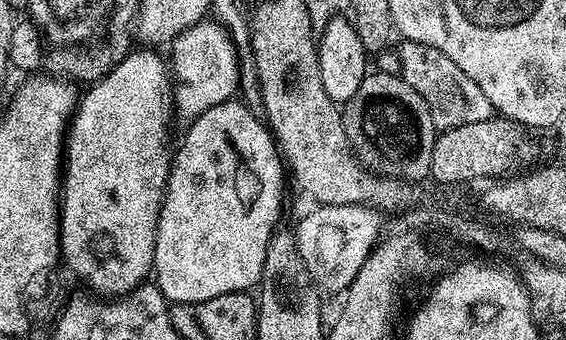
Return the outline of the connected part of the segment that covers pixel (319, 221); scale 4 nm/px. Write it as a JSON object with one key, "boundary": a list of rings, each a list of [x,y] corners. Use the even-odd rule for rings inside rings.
{"boundary":[[[320,204],[295,226],[297,235],[297,251],[305,262],[310,275],[322,291],[337,290],[343,292],[359,276],[359,268],[363,268],[363,260],[372,252],[382,237],[382,211],[359,204]]]}

